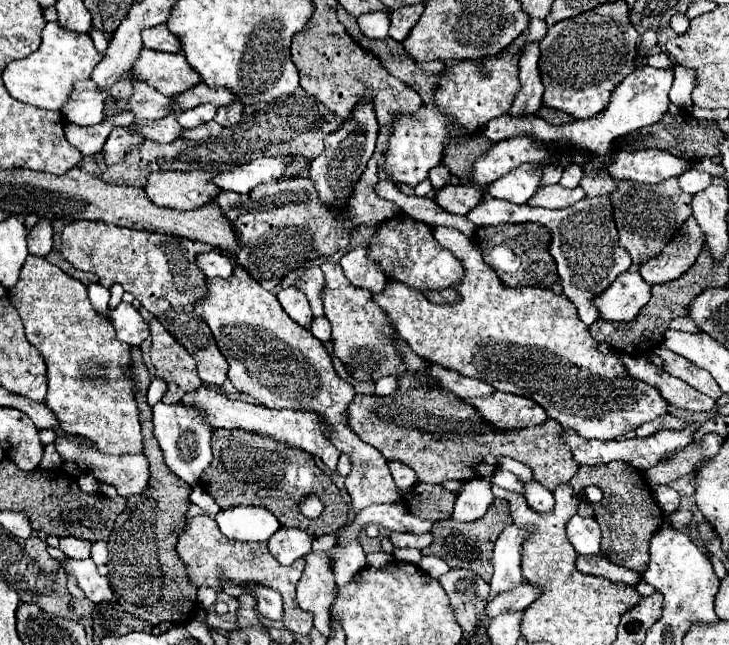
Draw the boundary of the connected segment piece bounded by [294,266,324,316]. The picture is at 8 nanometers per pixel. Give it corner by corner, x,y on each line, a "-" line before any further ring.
320,266
308,268
294,284
298,290
304,290
314,316
324,316
324,306
322,306
322,288
324,288
324,272

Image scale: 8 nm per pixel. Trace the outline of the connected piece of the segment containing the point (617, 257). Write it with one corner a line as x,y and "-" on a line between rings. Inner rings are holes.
484,198
474,210
468,212
468,220
476,226
490,226
490,224
520,224
524,222
538,222
552,232
550,254
556,260
560,284
564,288
566,298
576,306
578,318
590,326
598,320
598,310
588,308
592,300
604,292
618,274
626,272
632,264
630,256
618,244
618,230
612,220
612,204
604,198
588,198
580,200
562,210
546,210
546,208
532,208
526,204
512,204
506,200

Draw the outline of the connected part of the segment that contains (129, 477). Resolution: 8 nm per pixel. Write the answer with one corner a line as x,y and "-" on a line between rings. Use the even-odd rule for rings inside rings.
58,436
56,438
56,450
62,456
62,460
78,460
80,472
84,474
92,474
102,482
108,482
112,486
118,488
120,496
132,496
132,494
142,494
148,486
148,460
144,454
140,456
132,456
132,454
124,454
124,456
108,456
108,454
100,454
98,450
94,450
84,438
78,436

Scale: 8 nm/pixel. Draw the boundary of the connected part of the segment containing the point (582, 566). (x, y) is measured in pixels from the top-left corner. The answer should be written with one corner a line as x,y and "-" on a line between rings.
578,556
576,558
576,568
582,574
594,574
608,578
612,582
624,582
628,586
636,586
640,582
640,574
634,570
626,570
622,566
616,566
608,562
608,558
598,558
598,556

